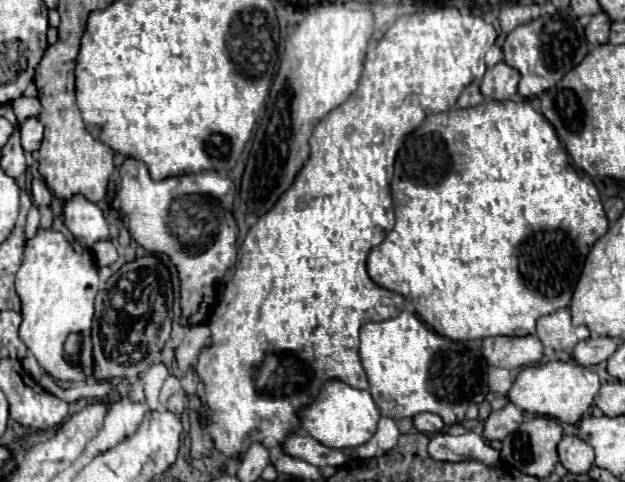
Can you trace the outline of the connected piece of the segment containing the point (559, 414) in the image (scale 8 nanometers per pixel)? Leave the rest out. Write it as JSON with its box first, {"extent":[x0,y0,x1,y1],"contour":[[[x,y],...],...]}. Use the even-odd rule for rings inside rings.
{"extent":[508,361,600,423],"contour":[[[548,361],[534,367],[524,367],[518,373],[512,389],[508,391],[508,399],[518,409],[530,415],[552,417],[560,423],[576,423],[592,407],[598,389],[600,389],[600,379],[594,371],[580,367],[576,363]]]}

